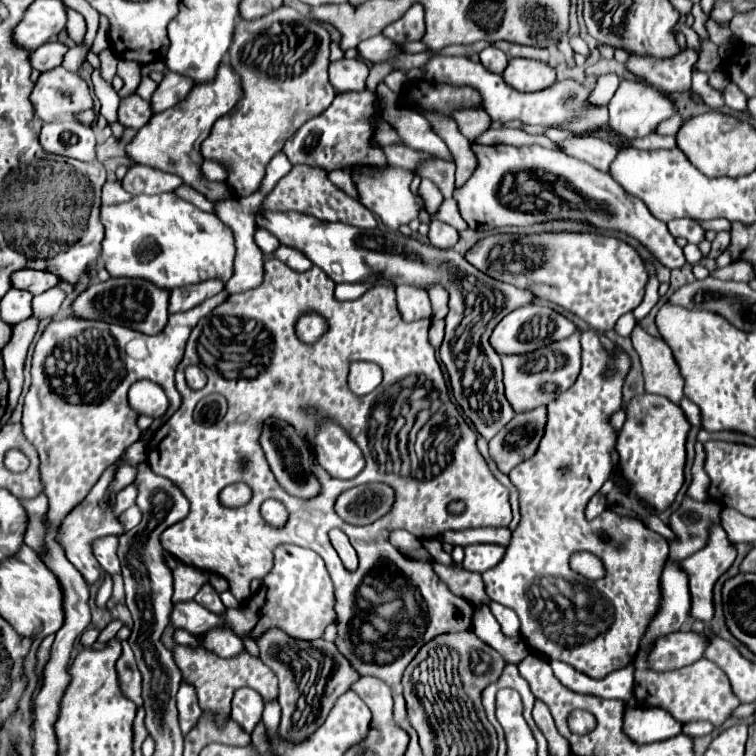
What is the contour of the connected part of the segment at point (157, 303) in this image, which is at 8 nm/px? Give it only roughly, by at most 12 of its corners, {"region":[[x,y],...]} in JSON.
{"region":[[148,280],[94,282],[72,302],[84,320],[142,334],[168,322],[170,292]]}

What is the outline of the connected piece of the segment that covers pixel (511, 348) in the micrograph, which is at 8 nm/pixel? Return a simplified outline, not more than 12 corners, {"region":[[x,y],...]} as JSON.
{"region":[[526,304],[510,312],[492,332],[498,354],[526,354],[534,342],[518,340],[526,322],[544,308]]}

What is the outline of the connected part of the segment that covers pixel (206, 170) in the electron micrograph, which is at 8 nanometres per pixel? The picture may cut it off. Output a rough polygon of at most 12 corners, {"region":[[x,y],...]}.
{"region":[[204,160],[202,178],[226,180],[220,162]]}

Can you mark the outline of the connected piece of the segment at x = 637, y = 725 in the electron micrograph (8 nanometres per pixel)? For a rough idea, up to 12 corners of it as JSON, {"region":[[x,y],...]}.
{"region":[[634,708],[626,734],[640,744],[662,742],[682,724],[662,708]]}

